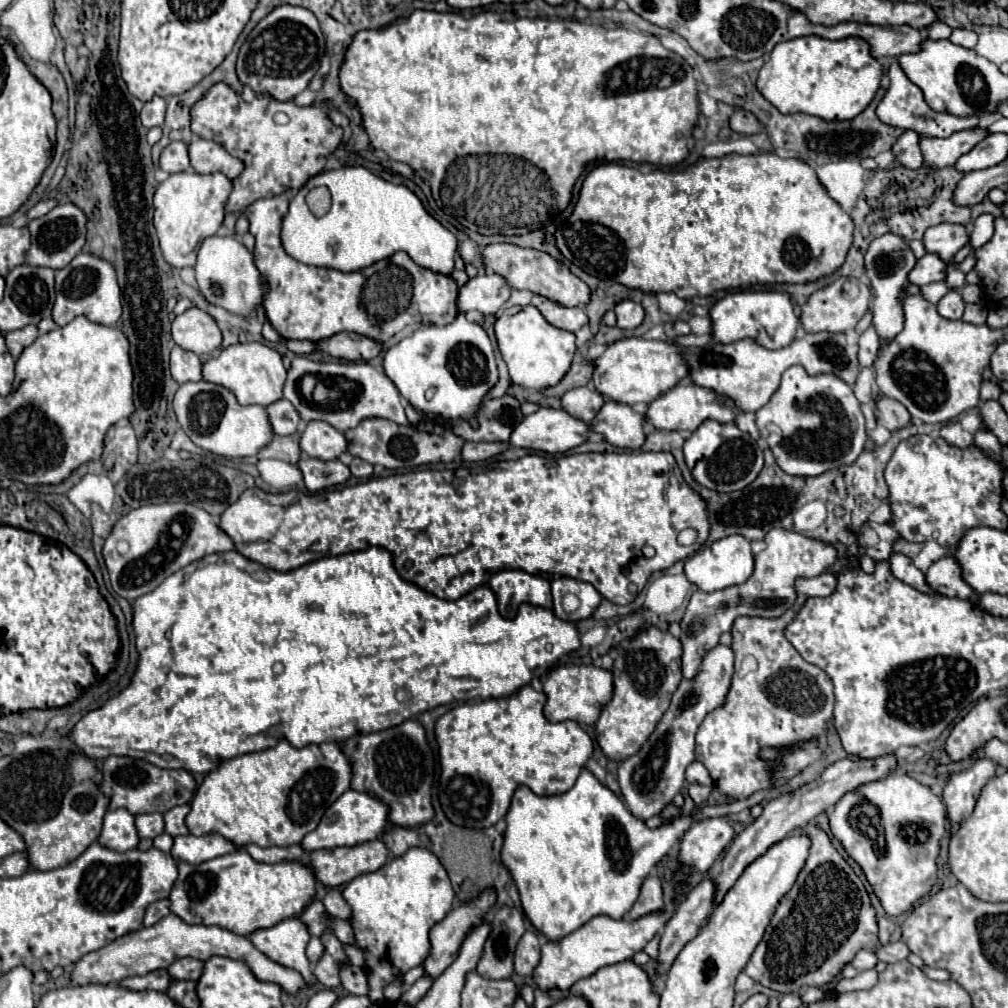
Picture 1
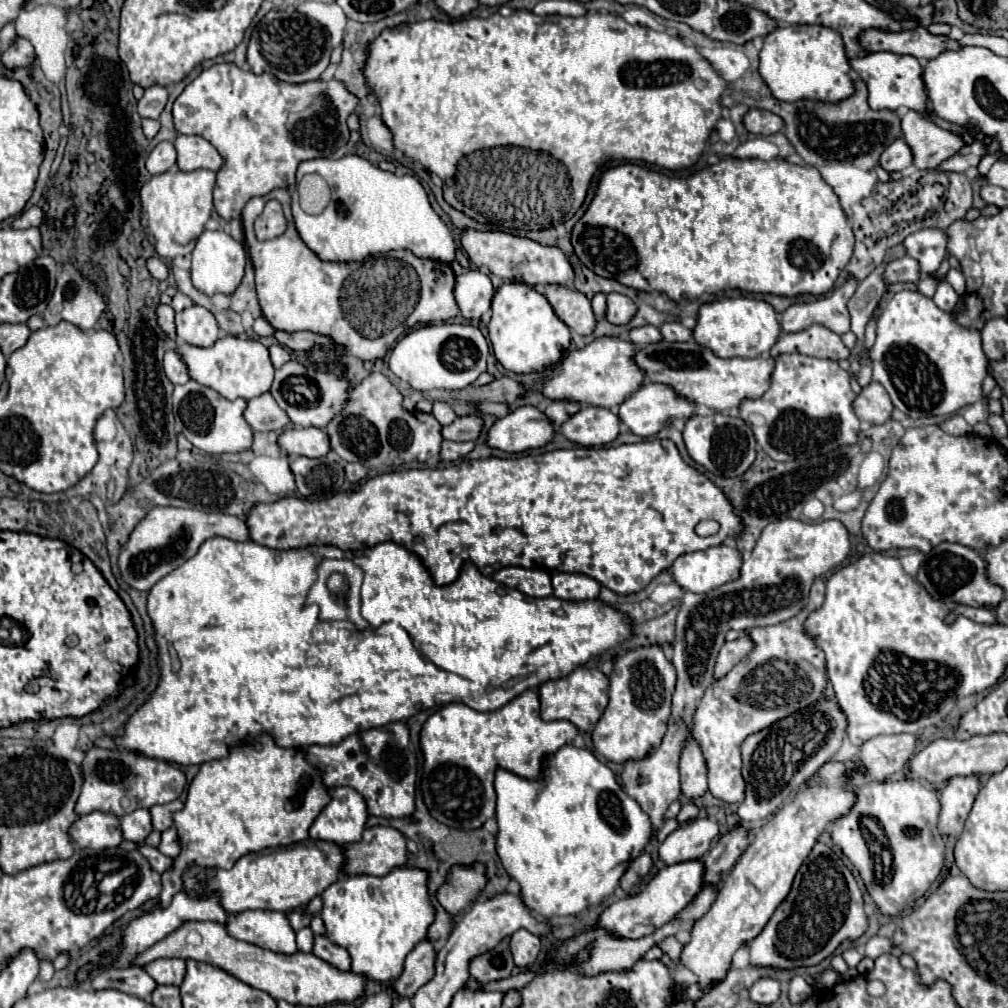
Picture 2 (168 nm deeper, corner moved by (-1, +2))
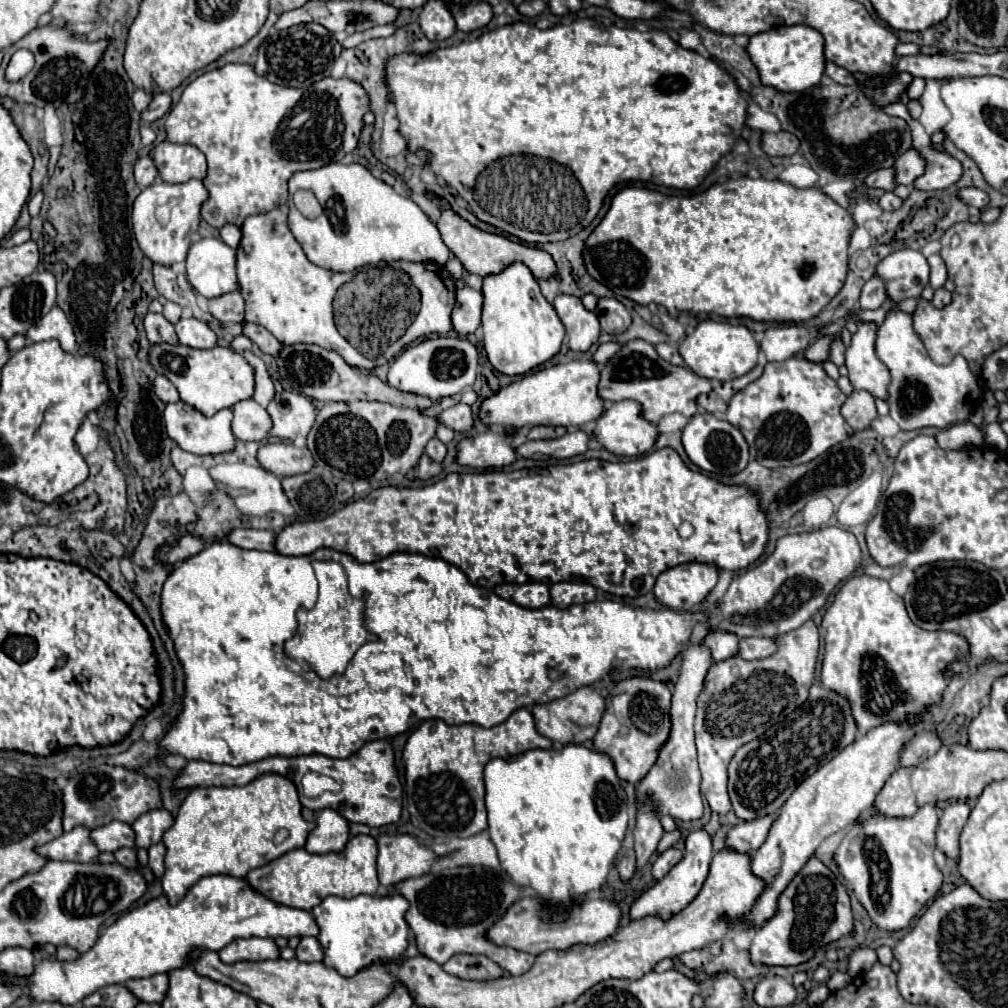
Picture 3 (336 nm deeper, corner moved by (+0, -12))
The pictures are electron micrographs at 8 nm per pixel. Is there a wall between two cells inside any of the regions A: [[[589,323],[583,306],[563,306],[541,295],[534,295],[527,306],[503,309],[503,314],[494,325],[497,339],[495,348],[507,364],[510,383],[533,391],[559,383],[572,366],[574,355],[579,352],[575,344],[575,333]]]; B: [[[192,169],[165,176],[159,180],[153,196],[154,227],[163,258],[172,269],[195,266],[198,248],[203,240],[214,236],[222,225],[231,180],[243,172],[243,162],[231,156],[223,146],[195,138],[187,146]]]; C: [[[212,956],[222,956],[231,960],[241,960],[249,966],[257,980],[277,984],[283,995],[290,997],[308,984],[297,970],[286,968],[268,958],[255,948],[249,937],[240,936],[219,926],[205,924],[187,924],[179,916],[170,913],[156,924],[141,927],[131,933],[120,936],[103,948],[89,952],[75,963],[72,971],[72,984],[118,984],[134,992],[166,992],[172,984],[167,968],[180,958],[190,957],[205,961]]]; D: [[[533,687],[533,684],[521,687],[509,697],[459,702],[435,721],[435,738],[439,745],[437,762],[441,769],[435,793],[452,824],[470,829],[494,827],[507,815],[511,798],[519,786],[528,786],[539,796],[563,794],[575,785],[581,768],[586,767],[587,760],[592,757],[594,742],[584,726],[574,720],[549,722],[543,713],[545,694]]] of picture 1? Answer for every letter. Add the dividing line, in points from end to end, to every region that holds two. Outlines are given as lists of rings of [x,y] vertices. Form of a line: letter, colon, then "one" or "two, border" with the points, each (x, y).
A: two, border (530, 304), (556, 327), (574, 333)
B: two, border (191, 170), (199, 173), (220, 171), (230, 180)
C: two, border (166, 969), (153, 969), (142, 975), (125, 977), (118, 984)
D: one

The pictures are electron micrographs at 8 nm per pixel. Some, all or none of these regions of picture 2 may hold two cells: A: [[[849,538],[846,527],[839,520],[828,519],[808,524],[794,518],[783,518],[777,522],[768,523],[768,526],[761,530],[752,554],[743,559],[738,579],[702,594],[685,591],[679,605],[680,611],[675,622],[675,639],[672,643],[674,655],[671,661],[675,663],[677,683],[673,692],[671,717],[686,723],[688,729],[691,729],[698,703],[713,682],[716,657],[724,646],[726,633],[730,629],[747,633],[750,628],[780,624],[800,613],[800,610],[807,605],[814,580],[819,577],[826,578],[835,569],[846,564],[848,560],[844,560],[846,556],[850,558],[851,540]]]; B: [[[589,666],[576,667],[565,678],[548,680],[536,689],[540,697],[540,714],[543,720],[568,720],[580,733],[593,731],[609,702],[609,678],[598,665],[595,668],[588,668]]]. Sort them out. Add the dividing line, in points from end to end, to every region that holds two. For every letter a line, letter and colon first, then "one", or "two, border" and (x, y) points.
A: one
B: one

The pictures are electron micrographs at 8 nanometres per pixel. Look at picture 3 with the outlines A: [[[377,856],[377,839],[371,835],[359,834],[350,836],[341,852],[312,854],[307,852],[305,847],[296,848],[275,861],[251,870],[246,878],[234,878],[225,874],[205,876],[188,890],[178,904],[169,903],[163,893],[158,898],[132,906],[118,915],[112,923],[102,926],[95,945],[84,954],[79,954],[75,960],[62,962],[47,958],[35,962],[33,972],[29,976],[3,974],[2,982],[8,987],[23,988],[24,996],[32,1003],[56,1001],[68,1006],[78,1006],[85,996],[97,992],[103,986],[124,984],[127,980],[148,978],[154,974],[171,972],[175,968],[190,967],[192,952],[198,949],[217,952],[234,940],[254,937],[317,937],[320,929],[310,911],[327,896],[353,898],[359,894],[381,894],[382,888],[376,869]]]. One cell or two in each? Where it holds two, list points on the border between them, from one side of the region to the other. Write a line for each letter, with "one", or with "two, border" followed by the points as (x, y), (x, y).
A: two, border (245, 878), (253, 887), (274, 901), (309, 911)

